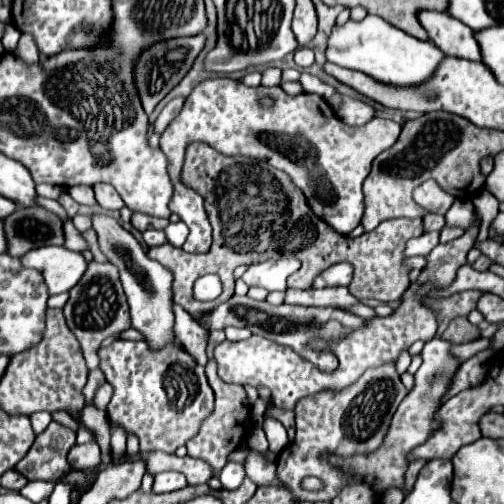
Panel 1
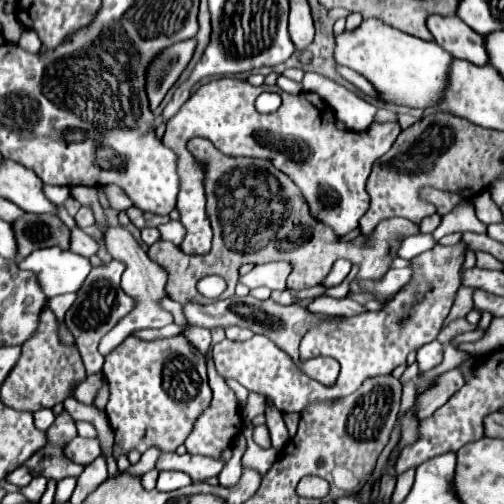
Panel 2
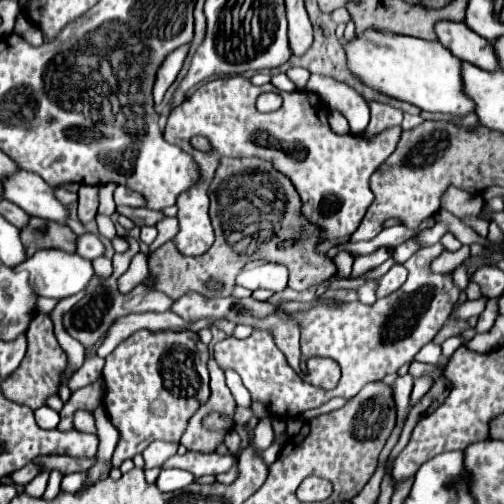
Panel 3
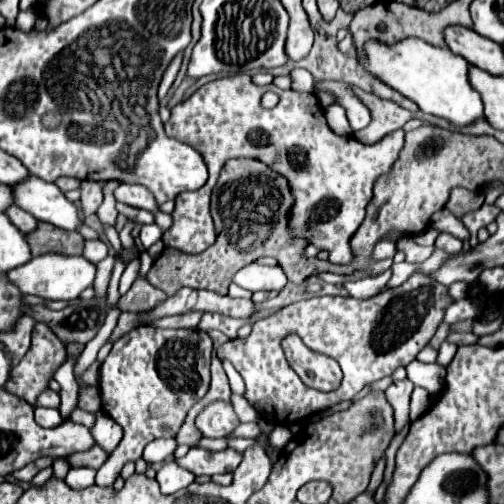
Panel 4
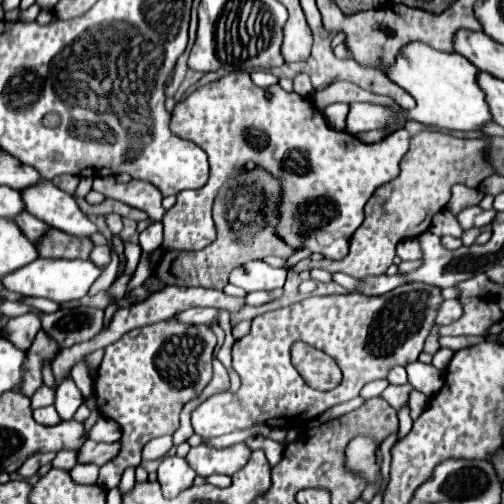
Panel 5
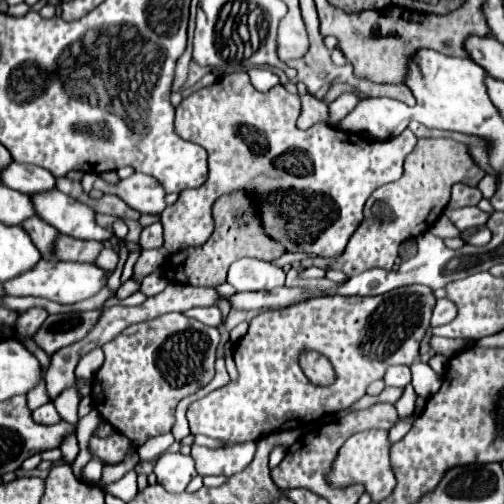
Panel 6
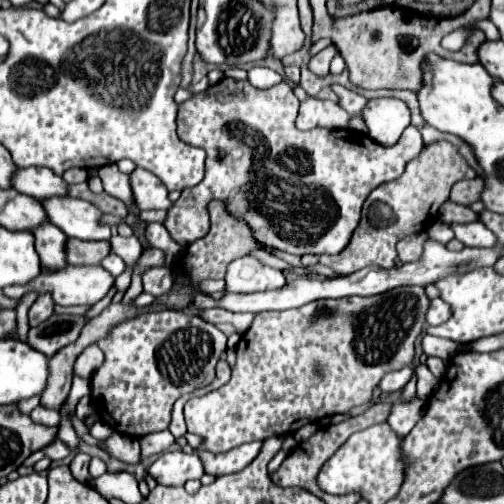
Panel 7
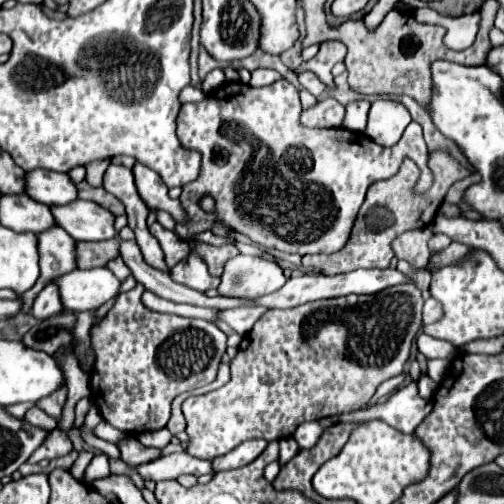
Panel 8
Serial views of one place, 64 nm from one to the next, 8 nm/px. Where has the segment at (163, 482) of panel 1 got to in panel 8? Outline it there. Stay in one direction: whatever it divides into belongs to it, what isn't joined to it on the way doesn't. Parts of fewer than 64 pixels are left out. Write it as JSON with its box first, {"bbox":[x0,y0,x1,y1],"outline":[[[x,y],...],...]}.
{"bbox":[134,452,214,480],"outline":[[[176,452],[168,456],[160,456],[158,460],[138,464],[134,470],[144,478],[144,480],[176,480],[180,474],[214,474],[212,462],[210,460],[200,460],[194,456],[188,456],[186,452]]]}

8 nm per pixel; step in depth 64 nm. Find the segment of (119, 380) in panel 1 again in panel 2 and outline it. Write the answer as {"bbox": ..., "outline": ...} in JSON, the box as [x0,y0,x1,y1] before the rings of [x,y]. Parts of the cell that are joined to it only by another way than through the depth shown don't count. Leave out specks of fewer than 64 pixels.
{"bbox":[104,334,212,458],"outline":[[[184,334],[162,338],[162,340],[140,340],[136,336],[128,336],[118,348],[114,348],[104,362],[104,378],[110,386],[110,400],[106,404],[108,422],[114,430],[114,458],[120,454],[128,454],[130,450],[148,450],[150,446],[164,448],[166,452],[174,452],[184,438],[190,434],[194,420],[200,416],[204,408],[208,408],[212,400],[212,390],[208,386],[206,376],[206,356],[192,348]]]}

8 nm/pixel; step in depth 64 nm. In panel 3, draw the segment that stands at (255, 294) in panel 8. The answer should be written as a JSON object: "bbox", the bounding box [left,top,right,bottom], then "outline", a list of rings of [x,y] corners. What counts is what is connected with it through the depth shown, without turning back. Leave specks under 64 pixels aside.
{"bbox":[236,264,288,292],"outline":[[[264,264],[256,268],[246,268],[236,276],[236,284],[248,288],[248,290],[258,290],[266,288],[272,292],[282,292],[288,282],[288,270],[280,264]]]}

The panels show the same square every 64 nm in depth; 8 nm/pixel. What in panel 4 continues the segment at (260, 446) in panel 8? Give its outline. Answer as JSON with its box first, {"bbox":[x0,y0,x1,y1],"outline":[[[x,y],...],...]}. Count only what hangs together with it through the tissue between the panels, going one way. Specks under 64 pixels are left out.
{"bbox":[178,448,242,476],"outline":[[[190,448],[190,452],[180,458],[178,462],[188,468],[190,472],[194,472],[196,476],[208,474],[226,474],[226,472],[234,472],[238,468],[242,460],[242,452],[234,450],[234,448],[226,448],[220,452],[212,452],[212,450],[204,450],[204,448]]]}

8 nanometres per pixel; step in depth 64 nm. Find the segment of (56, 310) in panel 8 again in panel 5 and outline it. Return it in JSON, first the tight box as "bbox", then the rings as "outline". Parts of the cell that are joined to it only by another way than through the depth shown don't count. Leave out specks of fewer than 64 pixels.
{"bbox":[6,312,40,350],"outline":[[[28,312],[24,316],[12,318],[6,328],[6,338],[16,344],[22,350],[28,350],[32,346],[32,340],[40,332],[40,312]]]}

